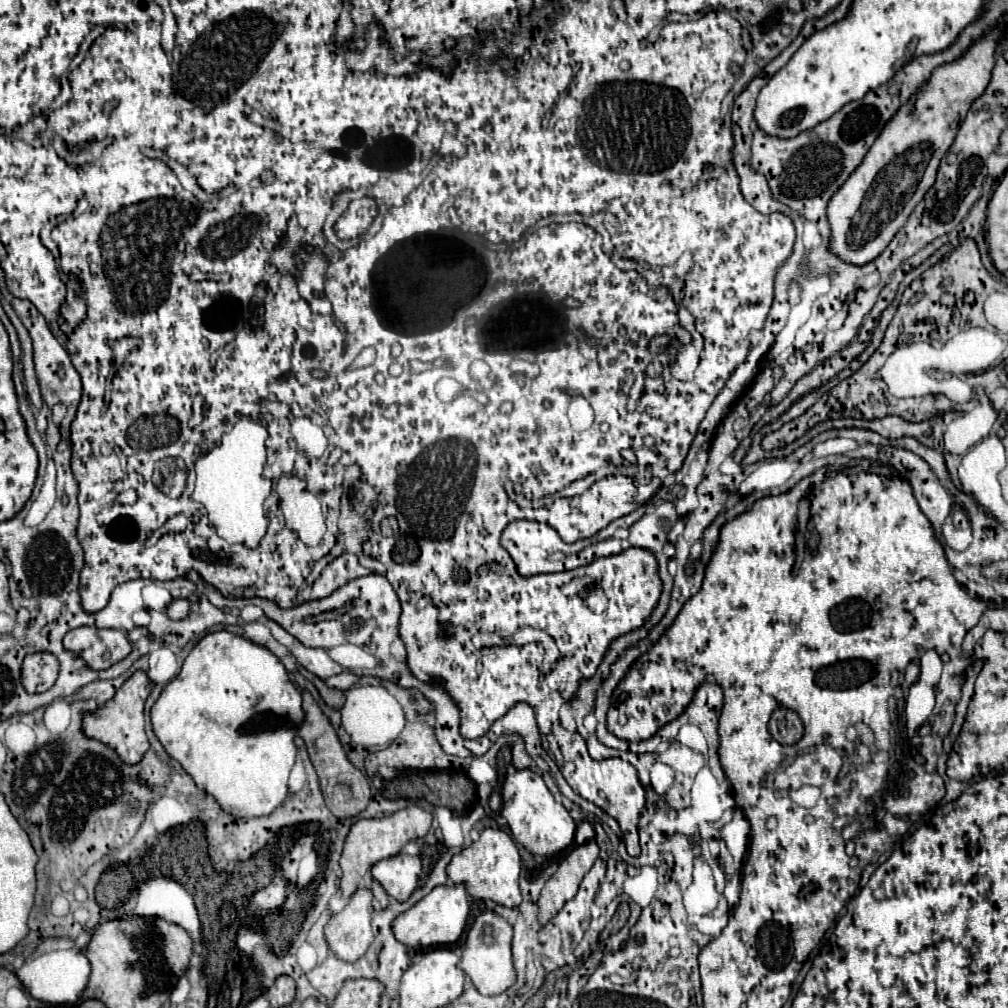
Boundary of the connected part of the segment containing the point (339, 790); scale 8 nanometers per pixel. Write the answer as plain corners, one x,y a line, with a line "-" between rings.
302,692
302,696
304,696
306,720
304,720
302,728
298,730
298,734
304,738
308,754
310,754
310,760
312,760
316,772
318,772
320,788
322,788
326,806
340,820
354,818
354,816
358,816
368,806
370,784
368,784
364,772
360,772
348,760
348,756
346,756
346,752
344,752
344,748
342,748
342,744
338,740
338,734
336,734
336,730
330,724
330,718
320,710
320,706
314,702
314,698
310,696
310,692

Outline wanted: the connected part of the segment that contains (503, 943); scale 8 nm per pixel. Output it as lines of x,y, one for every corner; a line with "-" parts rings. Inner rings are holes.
484,910
482,914
476,916
472,928
468,930
466,942
464,942
460,968
470,976
472,984
478,988
478,992
500,994
516,982
510,940
512,940
512,926
504,918
500,918
496,912

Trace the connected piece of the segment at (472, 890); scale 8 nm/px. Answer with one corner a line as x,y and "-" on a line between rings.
486,828
480,834
480,840
458,852
446,868
448,878
454,884
464,884
466,892
480,900
492,900
496,904
514,908
522,902
520,888
518,888
518,874
520,874
520,854
512,838
504,830

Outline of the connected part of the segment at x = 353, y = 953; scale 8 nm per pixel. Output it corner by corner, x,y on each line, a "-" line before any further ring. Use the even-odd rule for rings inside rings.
358,888
344,910
334,914
324,928
324,936
334,956
346,962
354,962
368,950
374,940
370,918
372,892
370,888

